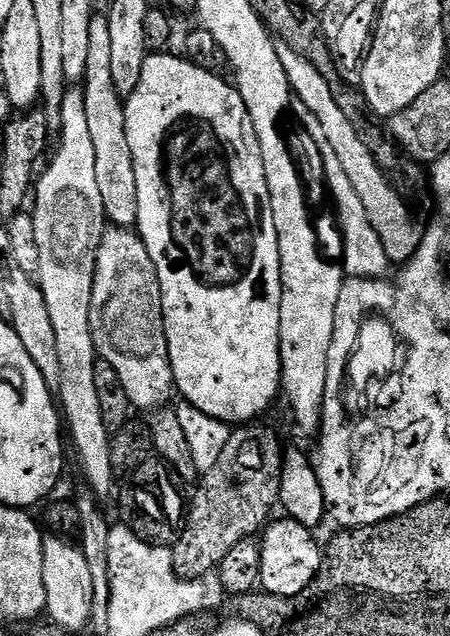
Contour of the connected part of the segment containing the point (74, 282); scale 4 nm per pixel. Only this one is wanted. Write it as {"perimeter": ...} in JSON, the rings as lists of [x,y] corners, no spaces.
{"perimeter":[[[66,90],[61,106],[61,140],[57,143],[57,152],[45,172],[40,172],[35,183],[36,202],[33,224],[35,225],[35,245],[39,245],[39,273],[35,276],[38,287],[47,301],[47,313],[51,317],[51,326],[55,329],[55,349],[59,349],[59,369],[61,370],[61,390],[59,407],[67,424],[67,435],[73,438],[73,447],[77,450],[77,459],[81,462],[81,471],[90,483],[92,494],[102,497],[113,487],[115,472],[111,465],[109,441],[111,433],[103,425],[103,416],[99,409],[99,396],[95,390],[95,365],[99,358],[91,337],[91,289],[95,285],[95,261],[99,257],[99,245],[107,229],[103,197],[99,193],[99,184],[95,178],[95,144],[87,130],[87,109],[84,90]]]}

